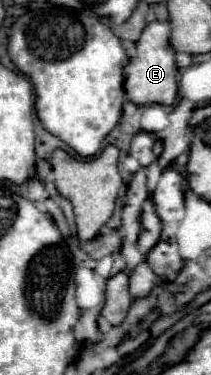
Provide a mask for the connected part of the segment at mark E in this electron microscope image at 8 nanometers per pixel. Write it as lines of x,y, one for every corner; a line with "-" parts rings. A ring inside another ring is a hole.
168,22
148,24
140,40
136,42
136,50
138,50
136,56
124,68
126,98
138,106
144,106
144,104
172,106
178,96
178,84
176,84
178,66
174,62
174,50
170,46
170,24

